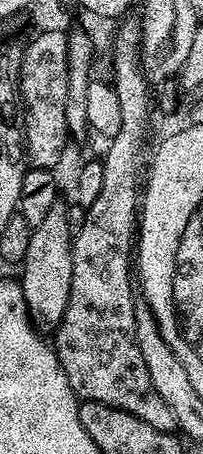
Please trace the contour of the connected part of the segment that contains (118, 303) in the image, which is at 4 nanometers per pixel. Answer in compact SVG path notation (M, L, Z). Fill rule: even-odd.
M127 20L118 22L120 25L115 33L115 58L111 61L111 69L115 72L113 86L120 103L120 130L115 137L106 142L107 154L102 154L101 157L101 191L97 194L97 199L93 199L93 203L86 206L81 231L73 236L73 283L69 287L69 303L65 307L65 315L54 330L53 348L65 371L65 379L69 379L69 387L73 387L80 402L105 403L109 407L129 411L129 415L137 415L137 419L149 423L149 427L157 427L157 431L169 433L176 428L175 416L173 411L169 411L169 403L165 403L165 399L157 395L157 387L153 387L153 379L149 379L149 367L145 367L145 359L141 359L141 347L137 347L137 293L133 288L133 246L137 241L137 218L141 212L141 186L144 184L145 170L149 165L147 124L151 121L151 109L153 113L153 89L139 63L139 44L143 38L140 22Z

